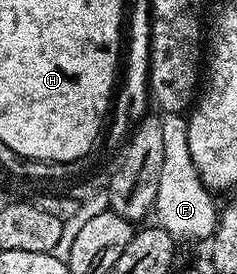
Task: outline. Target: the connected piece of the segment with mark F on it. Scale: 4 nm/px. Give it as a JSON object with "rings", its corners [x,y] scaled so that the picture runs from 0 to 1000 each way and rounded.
{"rings":[[[709,420],[684,438],[684,639],[667,653],[667,712],[650,766],[654,818],[747,872],[861,880],[911,847],[920,745],[899,693],[873,690],[802,580],[793,445],[772,423]]]}

